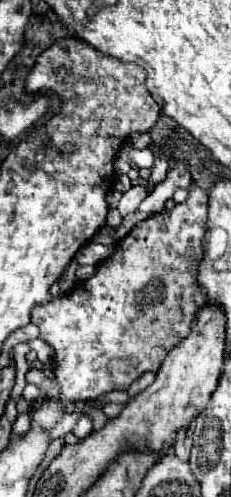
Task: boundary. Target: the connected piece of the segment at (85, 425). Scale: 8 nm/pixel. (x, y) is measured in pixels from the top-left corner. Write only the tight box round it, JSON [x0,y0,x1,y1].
[74,416,92,440]

